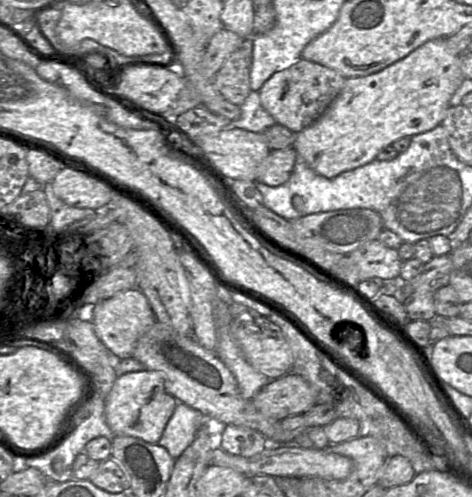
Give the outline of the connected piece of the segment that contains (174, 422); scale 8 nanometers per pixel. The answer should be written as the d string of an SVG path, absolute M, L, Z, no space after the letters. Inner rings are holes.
M178 402L158 445L164 447L176 460L192 444L201 428L214 425L215 423L200 411Z

